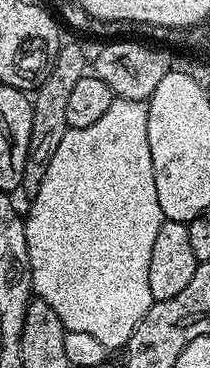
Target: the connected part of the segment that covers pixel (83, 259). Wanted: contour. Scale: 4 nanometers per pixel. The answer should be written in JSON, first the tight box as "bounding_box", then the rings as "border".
{"bounding_box":[25,98,164,349],"border":[[[114,98],[112,105],[102,114],[93,125],[84,125],[84,129],[69,128],[64,133],[56,153],[48,161],[48,173],[44,173],[44,181],[40,181],[40,189],[33,192],[30,212],[25,212],[26,240],[28,241],[28,261],[32,273],[32,291],[37,298],[52,305],[56,317],[66,326],[67,331],[88,333],[101,341],[108,349],[125,348],[126,342],[132,337],[136,325],[148,313],[148,309],[155,303],[152,289],[148,289],[148,261],[152,261],[152,244],[156,241],[156,233],[160,233],[160,225],[164,221],[160,203],[156,195],[156,181],[153,177],[152,153],[148,143],[148,115],[147,104],[140,99]]]}

